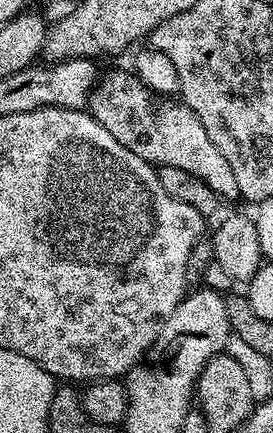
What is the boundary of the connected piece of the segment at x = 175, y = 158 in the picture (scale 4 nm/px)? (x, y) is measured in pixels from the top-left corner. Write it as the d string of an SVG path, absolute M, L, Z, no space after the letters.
M133 71L110 72L101 77L90 94L88 111L124 150L132 150L143 160L158 168L176 166L176 170L188 170L208 190L212 190L223 201L239 199L236 178L224 154L212 146L208 130L200 126L200 118L181 99L157 95L146 88Z

